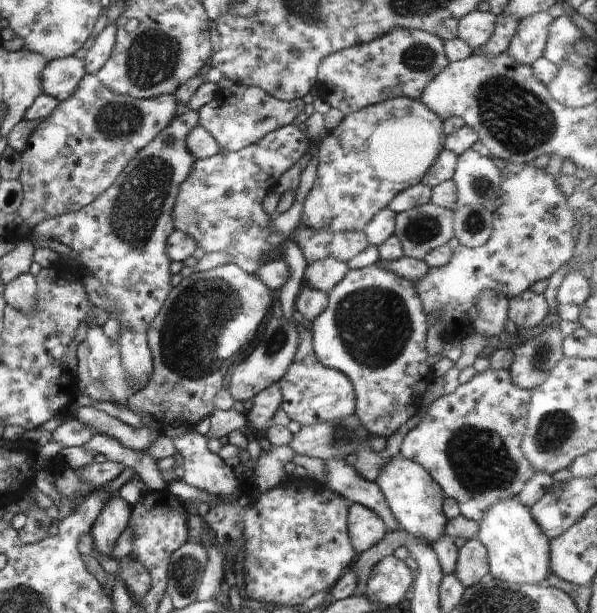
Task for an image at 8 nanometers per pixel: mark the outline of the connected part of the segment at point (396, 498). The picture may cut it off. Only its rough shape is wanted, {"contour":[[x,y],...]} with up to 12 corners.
{"contour":[[388,457],[375,483],[399,527],[433,545],[444,491],[419,463]]}

